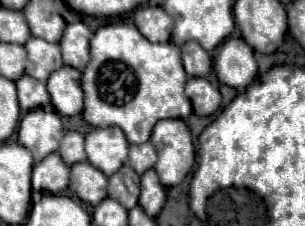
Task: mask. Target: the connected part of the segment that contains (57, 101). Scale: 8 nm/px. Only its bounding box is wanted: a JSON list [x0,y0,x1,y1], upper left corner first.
[48,66,84,116]

